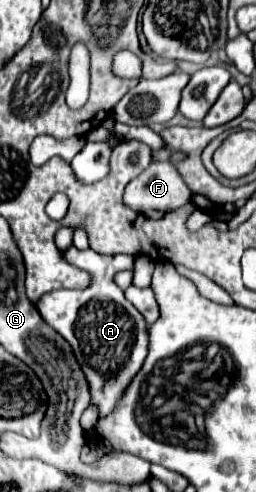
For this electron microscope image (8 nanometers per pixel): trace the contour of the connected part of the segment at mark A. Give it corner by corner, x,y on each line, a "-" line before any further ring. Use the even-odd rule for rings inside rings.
67,248
61,256
65,262
81,270
91,272
93,282
85,290
51,290
41,296
41,308
37,300
37,310
43,320
53,326
71,346
81,362
85,376
91,386
91,404
99,406
99,416
113,410
121,390
139,372
147,356
147,324
145,318
127,302
123,290
115,284
115,274
121,270
133,270
135,258
127,254
100,254
91,248
77,250

